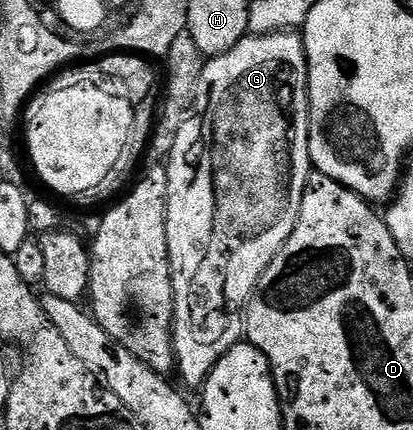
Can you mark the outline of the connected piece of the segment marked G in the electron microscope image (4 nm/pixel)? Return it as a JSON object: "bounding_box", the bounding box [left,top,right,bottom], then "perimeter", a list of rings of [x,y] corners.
{"bounding_box":[167,31,311,390],"perimeter":[[[297,31],[283,33],[259,33],[247,35],[231,51],[218,57],[206,60],[203,71],[199,75],[197,98],[193,100],[193,108],[189,118],[179,127],[179,135],[175,139],[173,149],[167,158],[169,182],[167,191],[167,247],[169,262],[173,268],[173,355],[175,358],[176,376],[181,376],[180,384],[186,390],[200,390],[209,378],[209,372],[217,365],[217,360],[238,344],[243,337],[243,314],[249,297],[255,291],[263,271],[275,259],[275,255],[283,247],[285,240],[297,222],[299,207],[303,203],[303,191],[311,172],[309,159],[309,64],[305,54],[305,42]]]}

